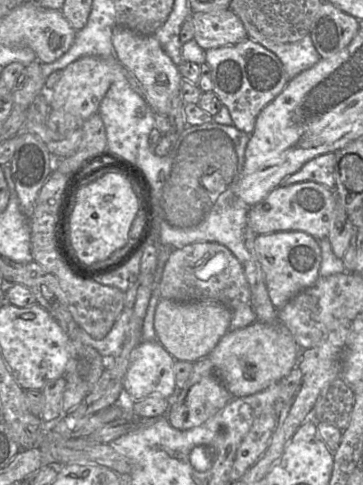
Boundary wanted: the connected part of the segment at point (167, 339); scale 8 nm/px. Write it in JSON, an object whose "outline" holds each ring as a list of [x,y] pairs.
{"outline":[[[161,298],[156,306],[154,329],[158,342],[175,359],[195,362],[208,357],[228,331],[231,310],[215,300],[176,302]]]}

